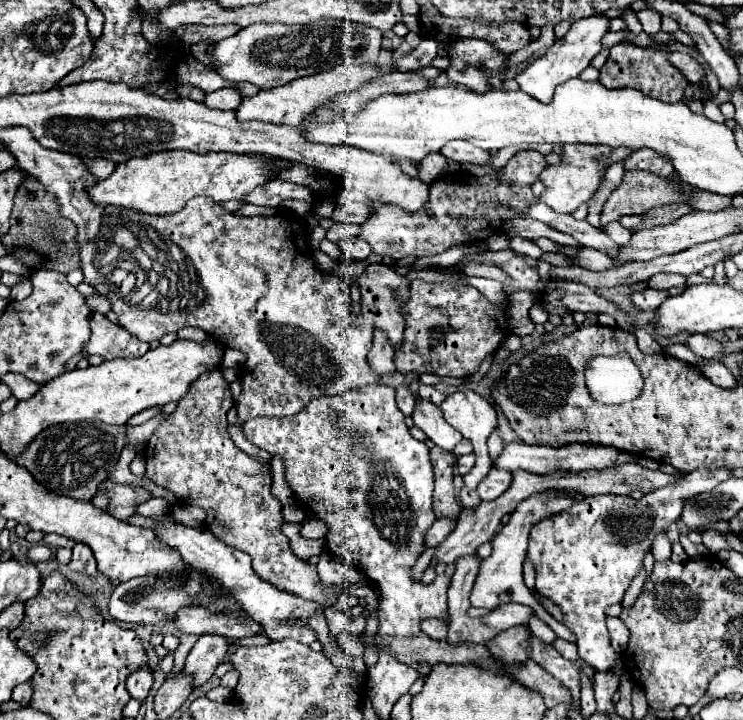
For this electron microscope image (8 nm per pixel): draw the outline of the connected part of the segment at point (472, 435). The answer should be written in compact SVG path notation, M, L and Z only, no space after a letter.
M462 389L462 391L456 391L456 393L448 395L448 397L442 401L440 409L442 409L444 419L446 419L454 429L458 429L466 439L470 439L472 445L474 445L476 465L474 465L472 471L464 477L464 483L466 483L466 487L468 487L468 485L478 485L480 479L486 477L488 471L492 469L490 453L488 453L488 449L486 449L486 439L488 439L488 435L492 433L492 429L494 429L496 423L498 423L496 411L494 411L494 407L492 407L484 397L480 397L480 395L478 395L476 391L472 391L472 389Z

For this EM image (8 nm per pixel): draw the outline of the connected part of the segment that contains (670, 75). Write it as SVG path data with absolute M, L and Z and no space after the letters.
M622 41L610 49L610 57L600 69L598 81L608 89L622 89L622 87L638 89L644 95L666 103L680 101L684 95L684 89L690 85L688 79L682 75L682 71L668 61L668 51L656 49L656 47L640 47L630 41Z

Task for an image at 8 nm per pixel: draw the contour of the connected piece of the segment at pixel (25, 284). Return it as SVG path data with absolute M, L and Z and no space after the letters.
M20 277L20 283L16 283L16 285L10 289L10 297L12 297L12 299L26 299L30 293L32 293L30 277Z

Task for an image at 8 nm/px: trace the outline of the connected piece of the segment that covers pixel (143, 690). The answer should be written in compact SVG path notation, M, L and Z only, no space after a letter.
M148 665L132 671L128 675L128 679L126 679L126 687L128 687L130 695L136 697L136 699L140 699L140 701L146 699L152 683L154 683L154 675L152 675L152 669Z

